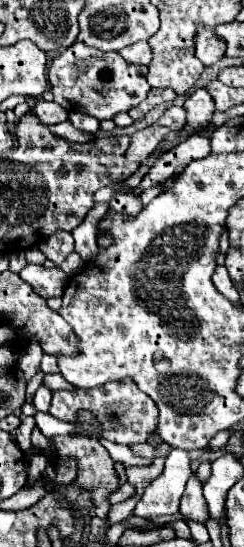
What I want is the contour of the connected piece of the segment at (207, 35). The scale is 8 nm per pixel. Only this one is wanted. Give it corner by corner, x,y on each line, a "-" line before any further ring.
200,28
196,32
196,56
204,66
212,66
216,64
226,52
226,44
216,38
214,30
204,30

